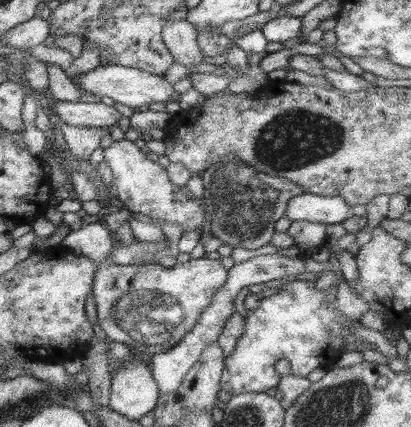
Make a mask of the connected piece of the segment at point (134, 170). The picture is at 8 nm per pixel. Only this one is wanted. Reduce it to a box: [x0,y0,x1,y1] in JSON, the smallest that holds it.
[104,141,204,235]

